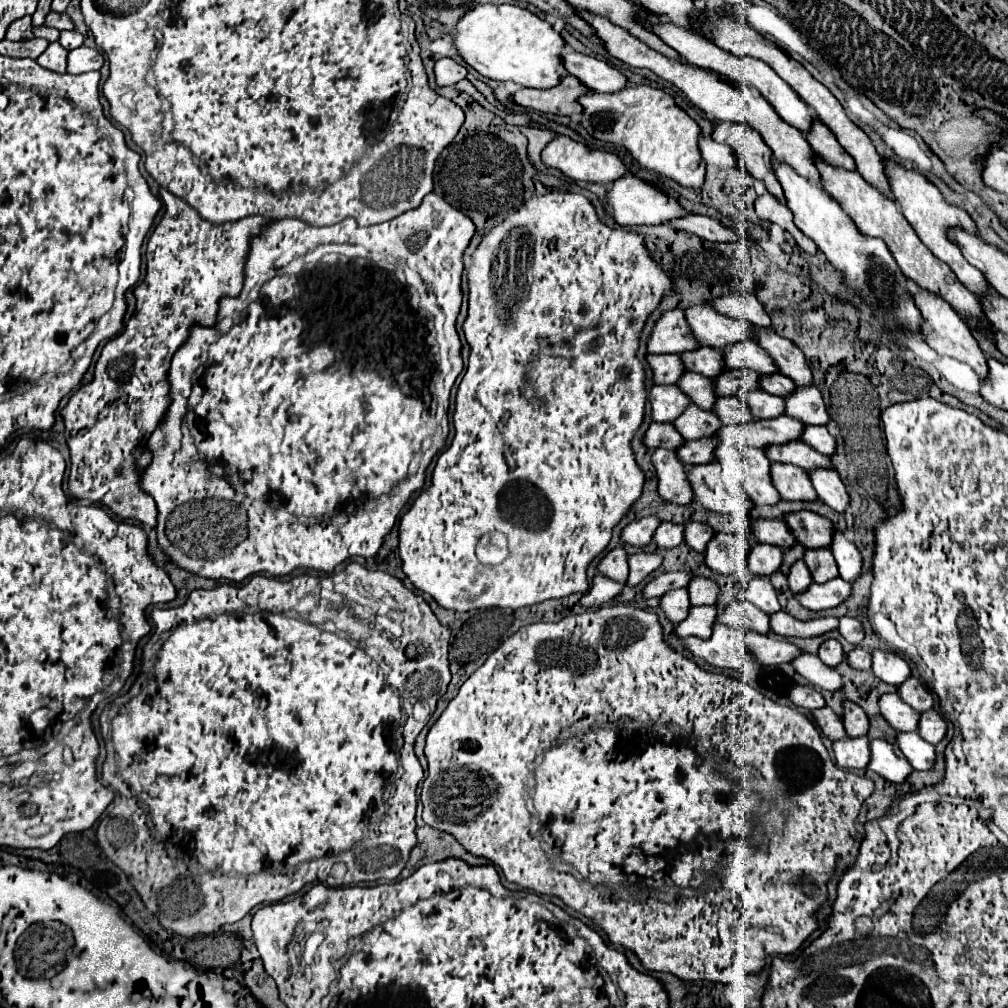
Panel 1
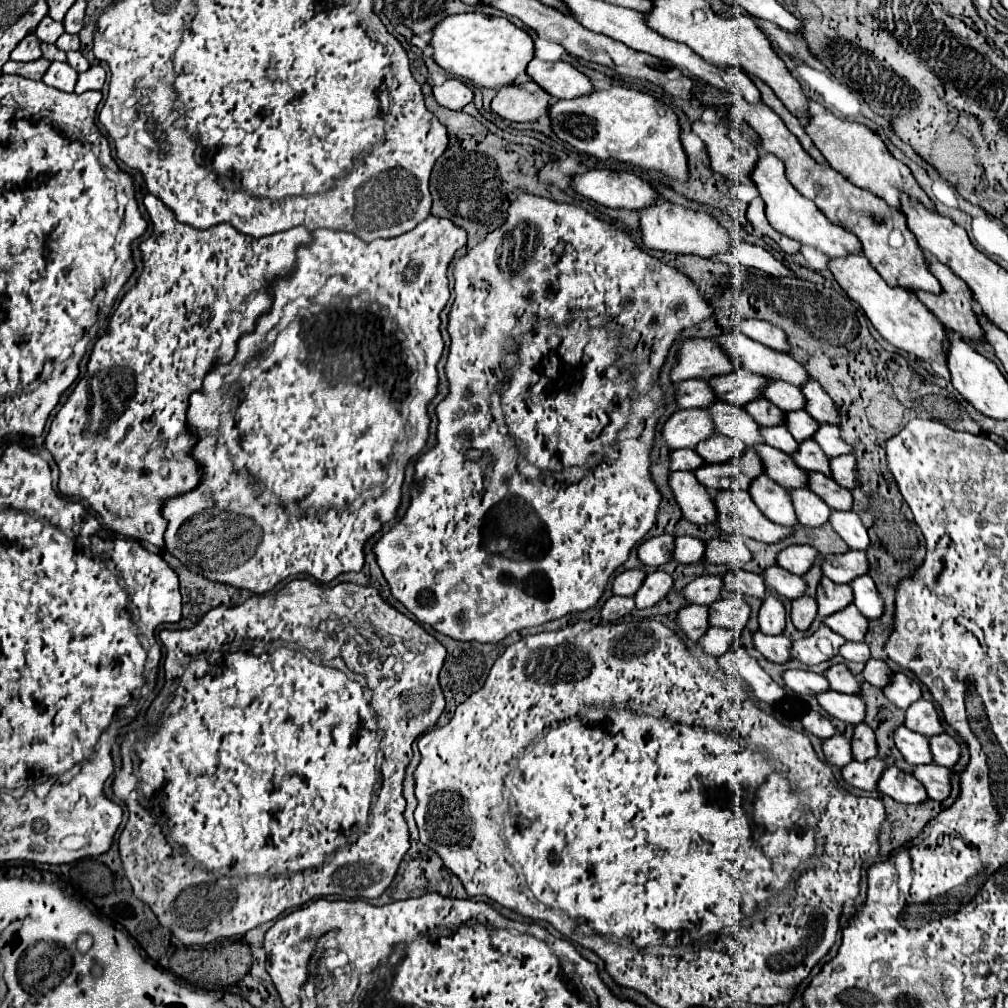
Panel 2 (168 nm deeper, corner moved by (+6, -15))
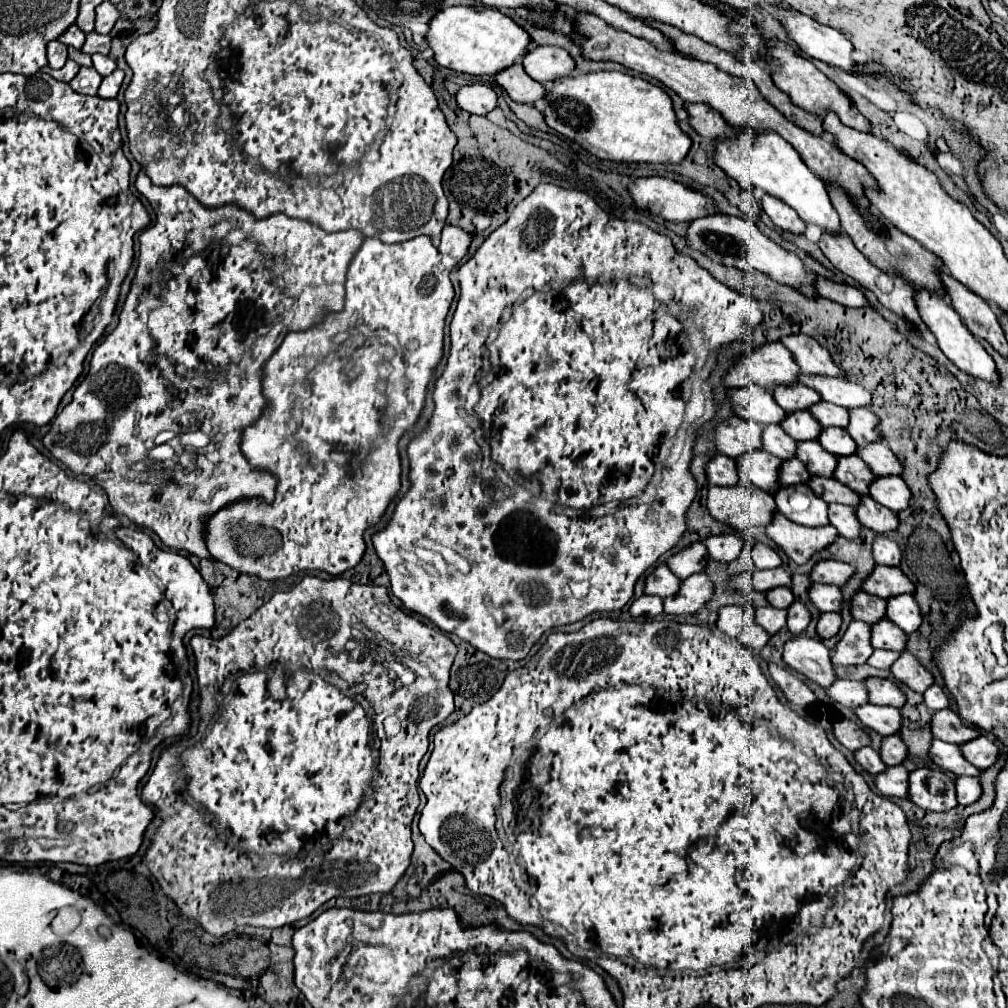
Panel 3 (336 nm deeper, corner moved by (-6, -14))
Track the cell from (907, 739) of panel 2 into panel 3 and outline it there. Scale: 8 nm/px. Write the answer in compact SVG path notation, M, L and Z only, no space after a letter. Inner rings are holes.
M934 740L932 748L930 748L930 758L936 766L940 766L948 772L954 772L956 776L974 776L974 778L978 778L982 774L980 768L966 762L966 758L962 756L962 752L956 744L946 744L942 740Z

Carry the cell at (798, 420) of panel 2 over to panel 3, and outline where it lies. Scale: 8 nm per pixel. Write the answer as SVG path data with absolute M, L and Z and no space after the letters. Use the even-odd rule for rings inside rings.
M824 428L818 442L830 450L832 454L854 454L854 450L858 450L858 446L852 442L850 434L846 434L846 430L840 430L840 428Z

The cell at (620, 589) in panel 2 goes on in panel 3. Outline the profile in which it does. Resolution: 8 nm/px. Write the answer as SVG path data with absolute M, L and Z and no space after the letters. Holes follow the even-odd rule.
M662 564L662 566L658 566L658 568L654 570L652 576L648 576L644 590L646 590L646 594L656 594L656 596L666 598L666 596L676 594L680 584L682 584L682 580L680 580L676 574L672 574L672 572L668 570L668 566Z

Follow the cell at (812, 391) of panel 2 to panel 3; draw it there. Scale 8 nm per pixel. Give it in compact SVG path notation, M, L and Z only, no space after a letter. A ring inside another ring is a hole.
M870 408L848 410L848 414L850 414L850 424L846 432L854 438L858 446L868 446L870 442L882 440L882 434L878 430L878 418L874 412L870 412Z

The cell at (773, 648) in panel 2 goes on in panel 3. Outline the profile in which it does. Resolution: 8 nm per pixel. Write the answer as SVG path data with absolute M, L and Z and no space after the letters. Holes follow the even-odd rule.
M798 636L786 642L784 662L792 670L818 682L822 688L828 688L838 678L834 664L830 662L830 650L824 646L820 638Z

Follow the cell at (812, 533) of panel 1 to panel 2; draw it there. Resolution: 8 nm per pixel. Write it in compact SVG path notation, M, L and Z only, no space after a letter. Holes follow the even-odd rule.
M846 551L838 555L820 555L818 565L824 575L834 583L850 583L854 577L868 573L868 561L864 551Z

